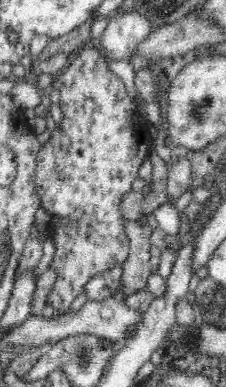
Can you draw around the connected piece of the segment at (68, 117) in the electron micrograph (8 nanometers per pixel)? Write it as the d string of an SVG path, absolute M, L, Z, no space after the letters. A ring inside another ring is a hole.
M94 43L87 44L72 64L54 77L54 86L60 91L62 122L56 126L51 137L38 151L36 175L34 176L36 193L40 196L41 207L50 214L54 223L56 248L49 266L56 271L54 286L48 293L46 304L53 310L69 311L70 304L83 286L94 275L120 266L129 255L130 241L124 231L125 218L120 213L120 202L124 195L132 191L132 183L138 176L140 166L151 153L149 126L137 110L125 90L125 84L110 68Z

